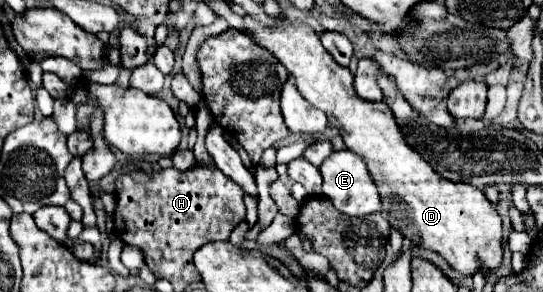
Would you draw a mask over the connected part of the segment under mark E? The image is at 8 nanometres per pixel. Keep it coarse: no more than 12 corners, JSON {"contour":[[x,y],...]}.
{"contour":[[348,149],[320,165],[324,195],[342,213],[382,209],[366,165]]}

